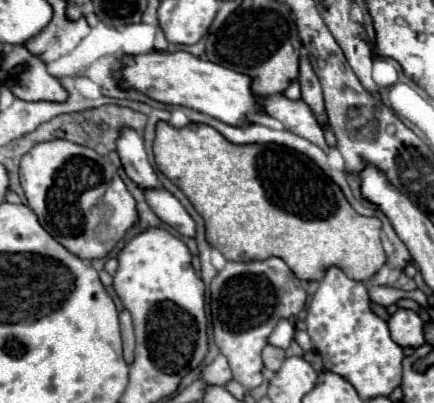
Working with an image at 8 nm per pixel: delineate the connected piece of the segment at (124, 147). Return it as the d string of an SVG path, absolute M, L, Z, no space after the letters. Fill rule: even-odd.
M121 131L119 143L117 143L117 153L121 157L123 169L127 177L141 189L159 189L161 183L157 179L157 173L153 171L149 157L143 147L143 137L137 131Z

